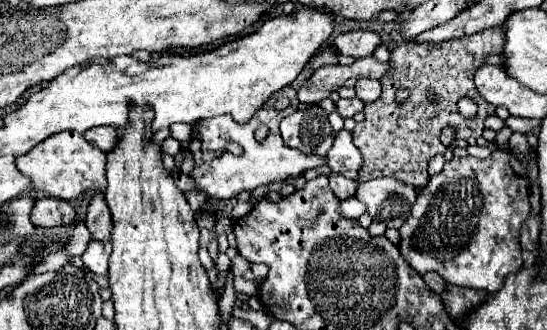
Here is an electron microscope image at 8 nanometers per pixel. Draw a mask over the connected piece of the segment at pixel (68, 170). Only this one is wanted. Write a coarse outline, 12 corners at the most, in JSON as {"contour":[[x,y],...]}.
{"contour":[[62,131],[16,159],[58,199],[104,191],[106,155]]}

